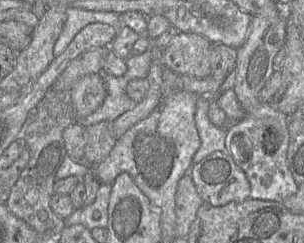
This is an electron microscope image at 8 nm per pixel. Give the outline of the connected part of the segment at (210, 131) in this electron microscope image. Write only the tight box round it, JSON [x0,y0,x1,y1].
[193,96,227,164]

